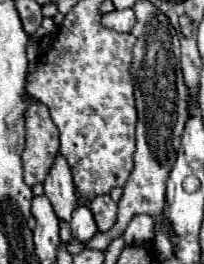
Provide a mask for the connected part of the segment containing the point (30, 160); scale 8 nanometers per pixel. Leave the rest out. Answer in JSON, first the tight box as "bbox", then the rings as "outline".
{"bbox":[22,93,58,187],"outline":[[[28,93],[26,101],[26,147],[22,151],[24,181],[32,187],[42,183],[48,169],[58,155],[58,129],[40,101],[34,101]]]}

